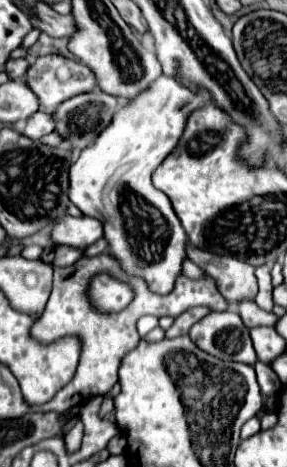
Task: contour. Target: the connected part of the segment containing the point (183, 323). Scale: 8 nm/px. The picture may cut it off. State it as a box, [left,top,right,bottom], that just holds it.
[165,308,209,338]

